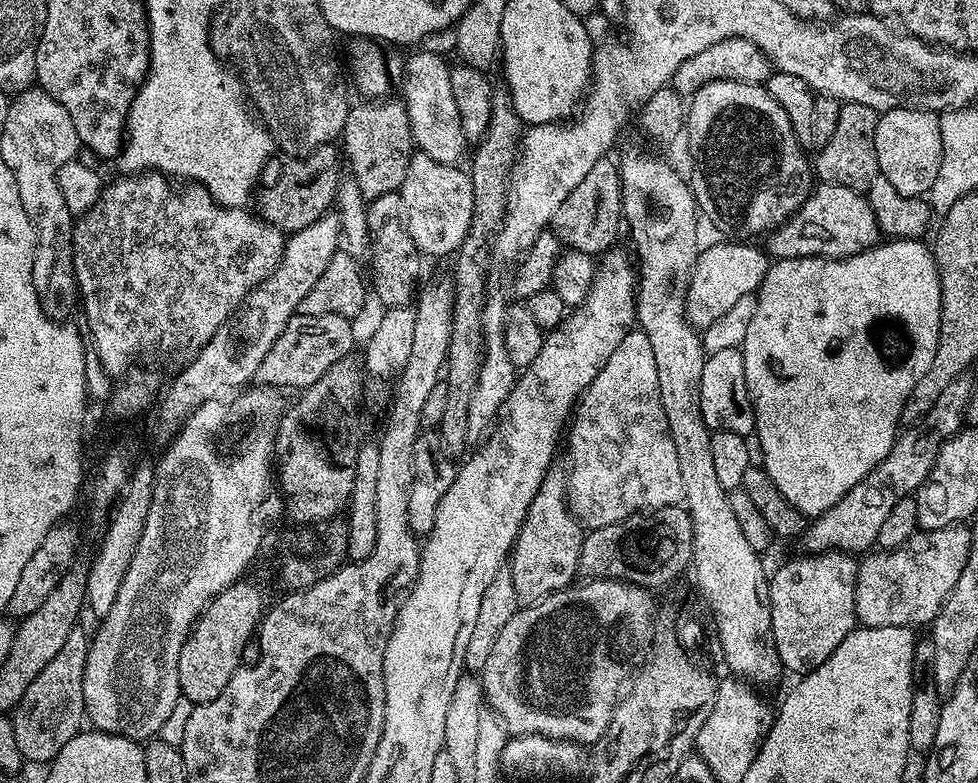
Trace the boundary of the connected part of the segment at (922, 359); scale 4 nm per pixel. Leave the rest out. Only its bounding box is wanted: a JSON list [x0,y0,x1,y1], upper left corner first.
[742,238,942,518]

